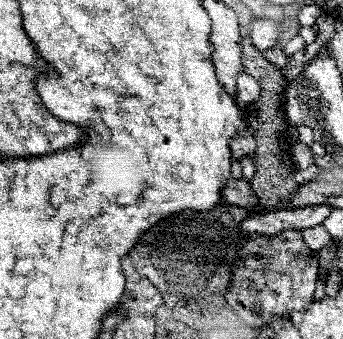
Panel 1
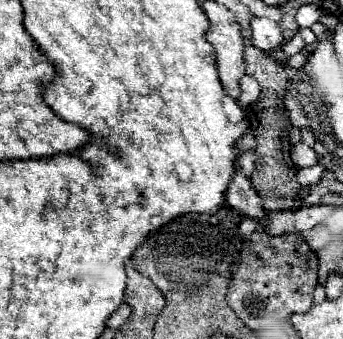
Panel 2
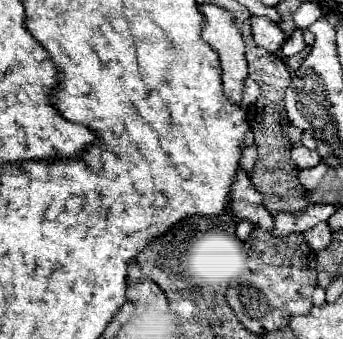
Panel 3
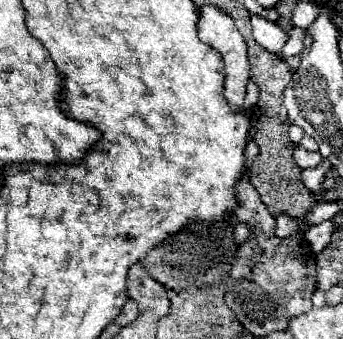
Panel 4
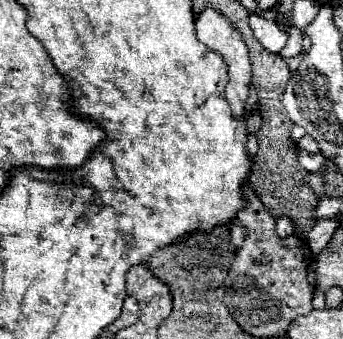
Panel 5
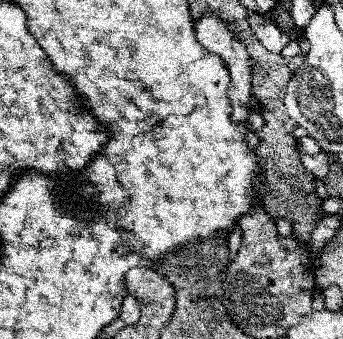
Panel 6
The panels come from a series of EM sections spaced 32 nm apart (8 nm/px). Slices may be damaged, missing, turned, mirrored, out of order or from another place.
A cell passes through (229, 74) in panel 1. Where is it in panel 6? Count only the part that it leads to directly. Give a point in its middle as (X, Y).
(212, 33)

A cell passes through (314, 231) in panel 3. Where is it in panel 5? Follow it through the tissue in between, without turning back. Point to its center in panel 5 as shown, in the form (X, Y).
(322, 233)

